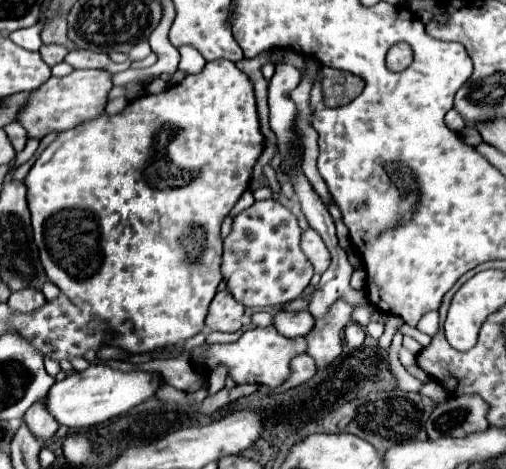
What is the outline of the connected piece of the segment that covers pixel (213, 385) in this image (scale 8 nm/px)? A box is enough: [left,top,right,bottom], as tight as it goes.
[207,368,225,396]

